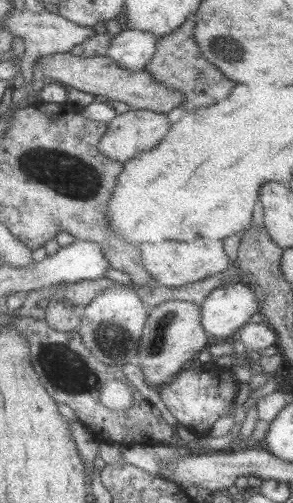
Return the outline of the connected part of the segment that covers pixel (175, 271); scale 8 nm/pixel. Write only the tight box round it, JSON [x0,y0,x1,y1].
[141,239,231,288]

